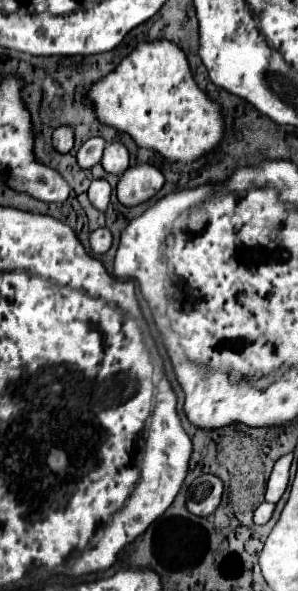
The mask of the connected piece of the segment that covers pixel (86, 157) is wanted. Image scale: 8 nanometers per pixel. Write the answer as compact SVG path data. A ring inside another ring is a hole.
M92 137L88 139L76 153L76 161L80 169L92 169L96 163L100 163L102 159L102 151L104 151L104 139L102 137Z

